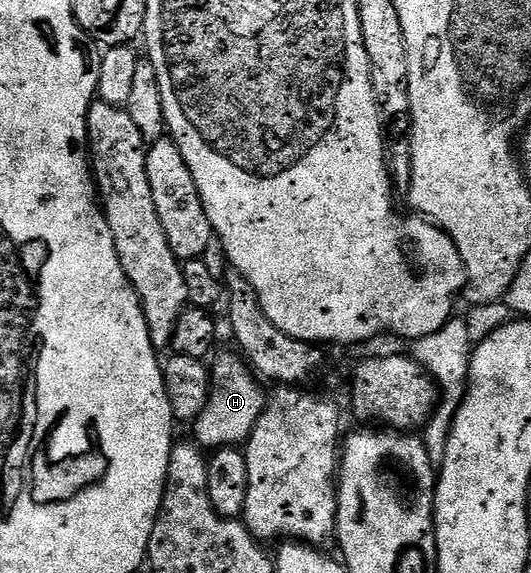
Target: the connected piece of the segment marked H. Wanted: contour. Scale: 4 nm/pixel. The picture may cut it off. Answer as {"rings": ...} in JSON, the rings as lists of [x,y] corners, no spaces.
{"rings":[[[237,353],[234,354],[222,354],[218,359],[213,359],[210,399],[198,419],[192,423],[193,437],[199,447],[234,448],[245,443],[256,420],[266,409],[268,394],[254,383],[255,375],[251,367]]]}

